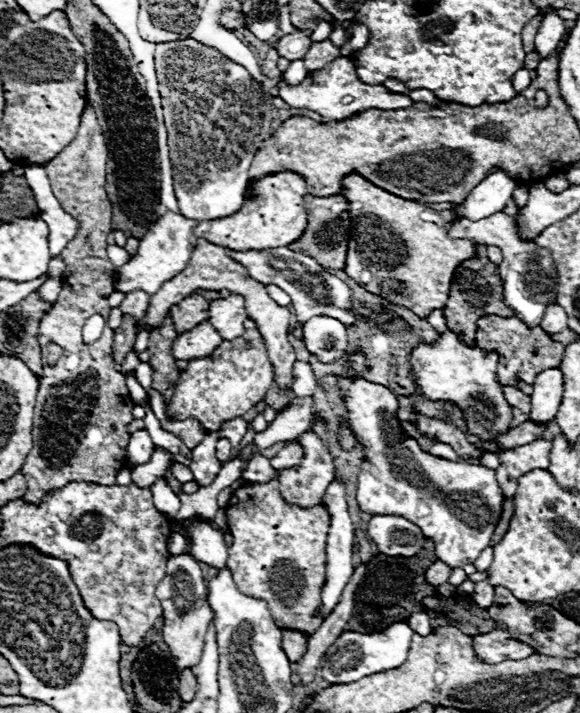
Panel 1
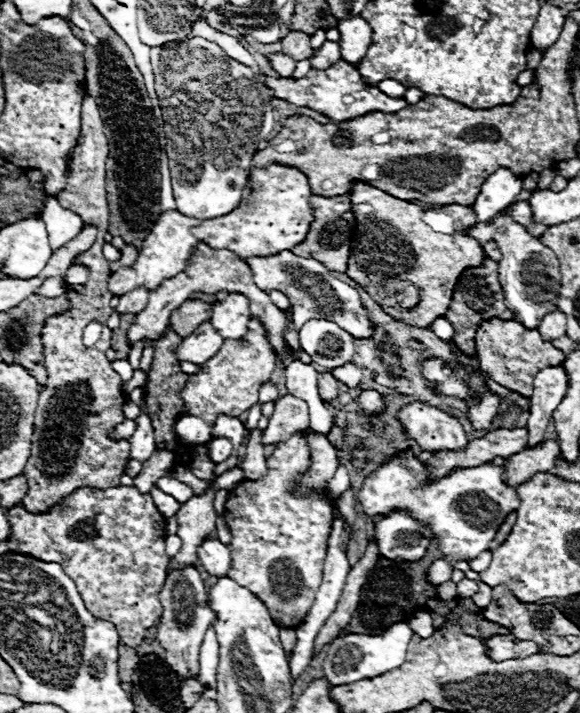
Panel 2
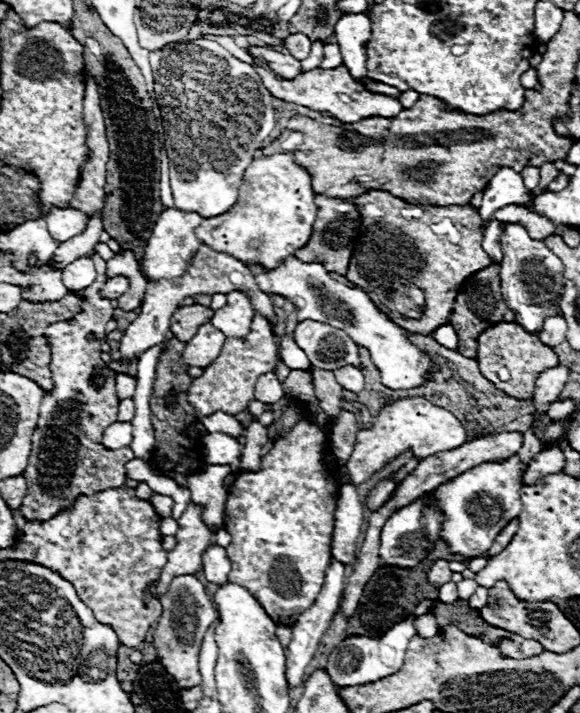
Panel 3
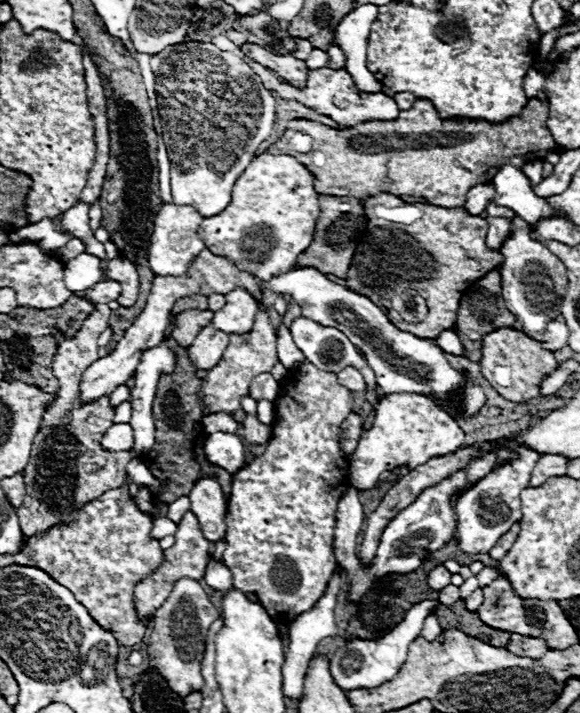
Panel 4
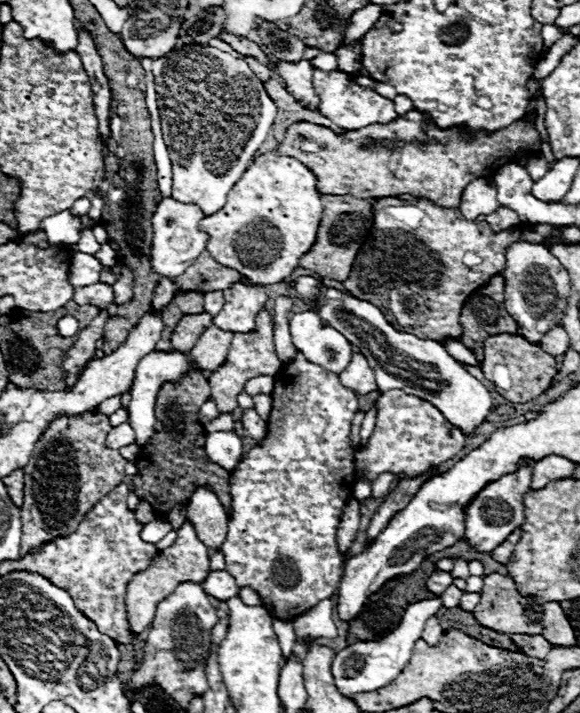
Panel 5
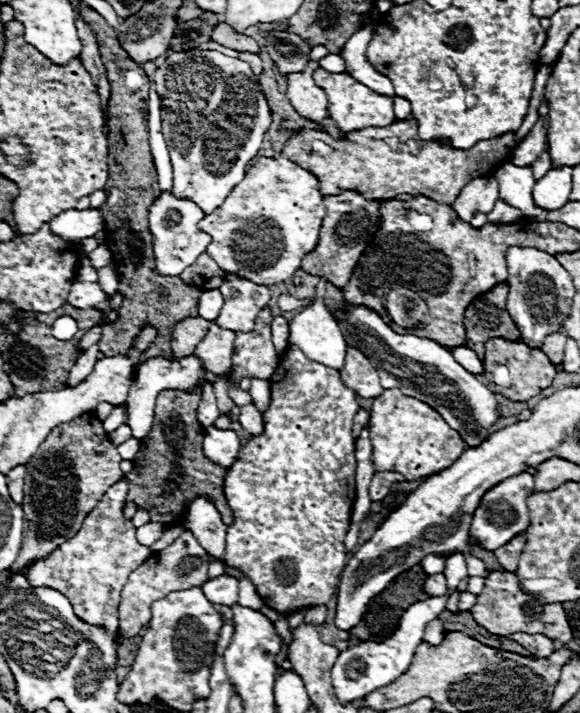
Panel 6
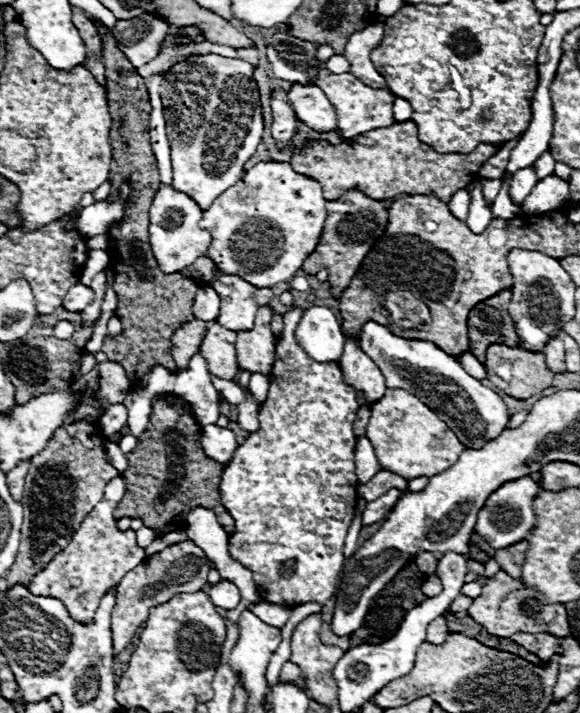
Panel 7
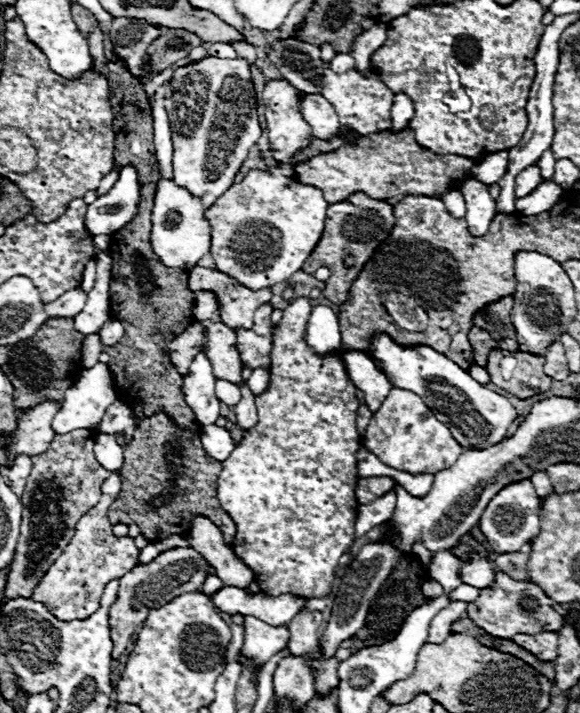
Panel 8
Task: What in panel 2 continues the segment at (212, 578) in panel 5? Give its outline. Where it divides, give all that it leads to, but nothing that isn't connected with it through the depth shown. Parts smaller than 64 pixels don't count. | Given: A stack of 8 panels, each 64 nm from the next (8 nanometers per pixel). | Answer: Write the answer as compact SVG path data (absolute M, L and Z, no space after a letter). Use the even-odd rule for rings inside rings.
M208 536L198 546L198 562L214 576L226 576L230 568L230 550L226 544L222 544L218 538Z

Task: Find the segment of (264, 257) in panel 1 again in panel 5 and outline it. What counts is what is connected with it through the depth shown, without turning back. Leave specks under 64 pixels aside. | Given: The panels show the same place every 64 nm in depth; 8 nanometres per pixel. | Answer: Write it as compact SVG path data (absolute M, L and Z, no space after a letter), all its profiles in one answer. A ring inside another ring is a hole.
M298 276L294 280L296 296L304 300L310 308L318 308L324 324L338 328L356 352L366 356L370 368L376 374L376 384L380 392L404 390L422 400L430 400L454 426L462 428L464 434L474 432L474 428L486 418L492 408L490 392L468 374L436 340L422 340L408 332L398 332L390 322L386 322L380 308L360 300L348 292L328 288L312 276Z

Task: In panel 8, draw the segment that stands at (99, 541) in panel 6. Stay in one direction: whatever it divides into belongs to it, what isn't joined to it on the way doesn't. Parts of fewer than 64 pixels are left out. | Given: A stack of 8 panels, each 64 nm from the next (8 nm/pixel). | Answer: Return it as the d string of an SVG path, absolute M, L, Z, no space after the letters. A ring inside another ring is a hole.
M114 472L114 476L106 478L102 484L100 502L90 508L82 520L78 520L66 552L62 552L62 556L58 556L58 560L46 570L32 592L34 600L46 602L62 620L84 620L92 616L98 610L98 600L104 592L104 586L116 578L122 578L126 572L130 572L130 568L138 564L140 548L136 548L134 538L114 536L112 524L108 520L108 508L120 496L120 492L122 480L118 472Z

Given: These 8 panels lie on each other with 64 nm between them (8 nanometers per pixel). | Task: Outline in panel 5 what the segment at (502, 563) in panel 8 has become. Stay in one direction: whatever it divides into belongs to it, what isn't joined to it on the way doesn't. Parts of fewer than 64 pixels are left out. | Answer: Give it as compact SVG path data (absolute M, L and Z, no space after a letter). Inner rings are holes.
M516 528L498 548L494 548L492 550L492 558L494 560L498 560L498 562L502 562L502 564L506 564L508 560L510 560L510 556L512 556L512 552L514 552L514 546L516 546L516 542L520 540L520 528Z

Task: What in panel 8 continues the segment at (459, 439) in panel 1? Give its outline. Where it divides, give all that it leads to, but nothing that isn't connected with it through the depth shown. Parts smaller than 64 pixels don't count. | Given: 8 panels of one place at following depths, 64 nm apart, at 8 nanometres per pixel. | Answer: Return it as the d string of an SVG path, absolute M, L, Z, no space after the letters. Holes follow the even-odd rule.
M392 388L382 406L374 412L364 434L364 444L382 464L410 474L436 474L452 466L464 452L446 424L436 420L424 400L402 388Z

